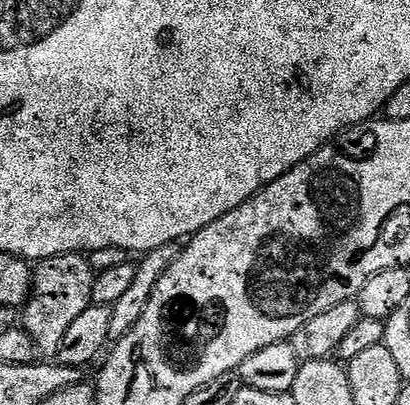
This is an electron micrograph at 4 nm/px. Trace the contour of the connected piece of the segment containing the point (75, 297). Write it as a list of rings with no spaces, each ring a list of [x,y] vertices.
[[[84,254],[56,255],[50,259],[42,259],[32,268],[31,290],[24,304],[25,331],[33,338],[34,348],[38,352],[56,352],[63,341],[67,329],[71,329],[71,321],[79,317],[88,307],[94,306],[93,284],[95,272]]]

